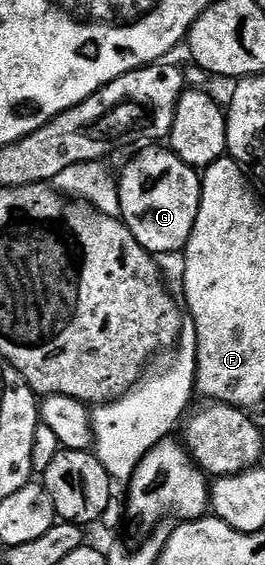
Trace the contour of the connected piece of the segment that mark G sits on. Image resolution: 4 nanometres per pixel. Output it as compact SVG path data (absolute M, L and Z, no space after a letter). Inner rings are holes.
M149 144L146 150L141 150L125 166L121 178L117 182L118 196L121 201L120 219L124 222L139 240L144 250L148 250L154 256L160 254L173 254L184 251L185 245L189 243L191 232L195 228L195 216L199 216L199 200L201 199L201 174L187 163L172 149L160 150L160 145Z

